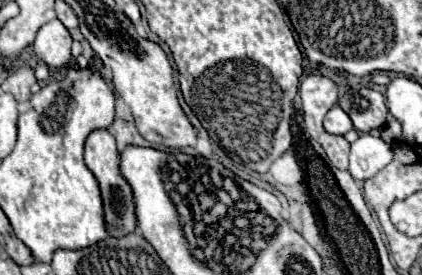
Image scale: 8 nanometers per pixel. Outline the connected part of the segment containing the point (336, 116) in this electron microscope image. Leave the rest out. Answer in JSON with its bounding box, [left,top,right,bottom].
[323,106,353,134]

